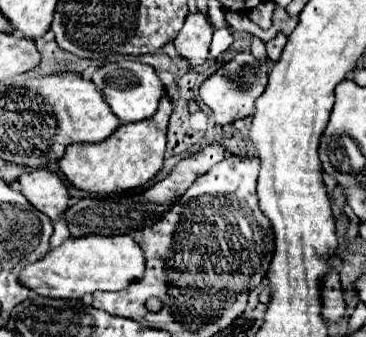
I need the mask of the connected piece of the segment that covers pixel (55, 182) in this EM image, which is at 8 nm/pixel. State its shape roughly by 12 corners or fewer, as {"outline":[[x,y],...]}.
{"outline":[[50,170],[24,172],[26,200],[50,220],[68,208],[68,190]]}

